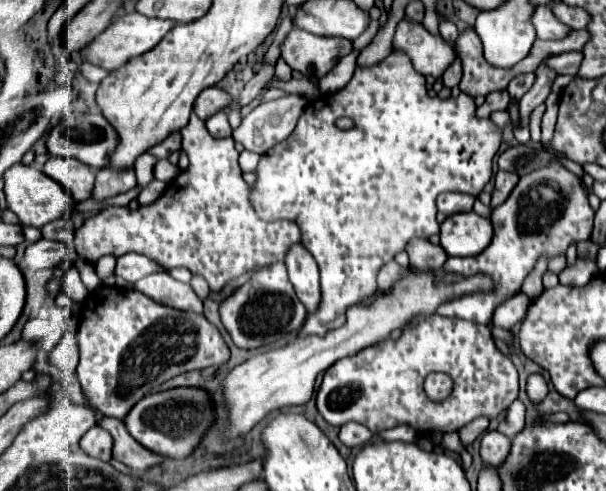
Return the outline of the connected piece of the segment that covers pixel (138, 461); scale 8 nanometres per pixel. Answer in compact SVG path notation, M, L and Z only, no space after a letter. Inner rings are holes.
M101 418L99 426L103 430L107 430L113 438L113 458L127 464L131 470L135 472L143 472L147 468L151 468L153 464L161 462L161 456L157 456L155 452L149 452L147 448L143 448L137 440L133 440L123 424L123 420L119 418Z

